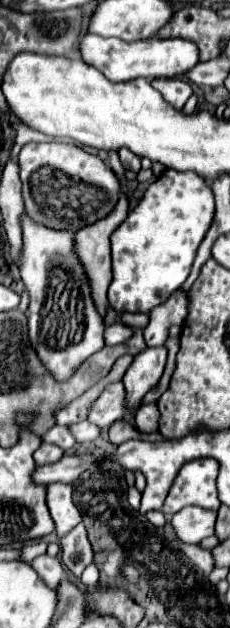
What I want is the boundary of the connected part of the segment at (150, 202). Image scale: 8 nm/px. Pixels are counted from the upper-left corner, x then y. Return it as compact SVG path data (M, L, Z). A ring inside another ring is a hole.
M167 168L111 236L113 280L109 286L109 306L119 314L149 312L179 290L213 222L213 212L213 192L197 172L173 172L173 168Z

